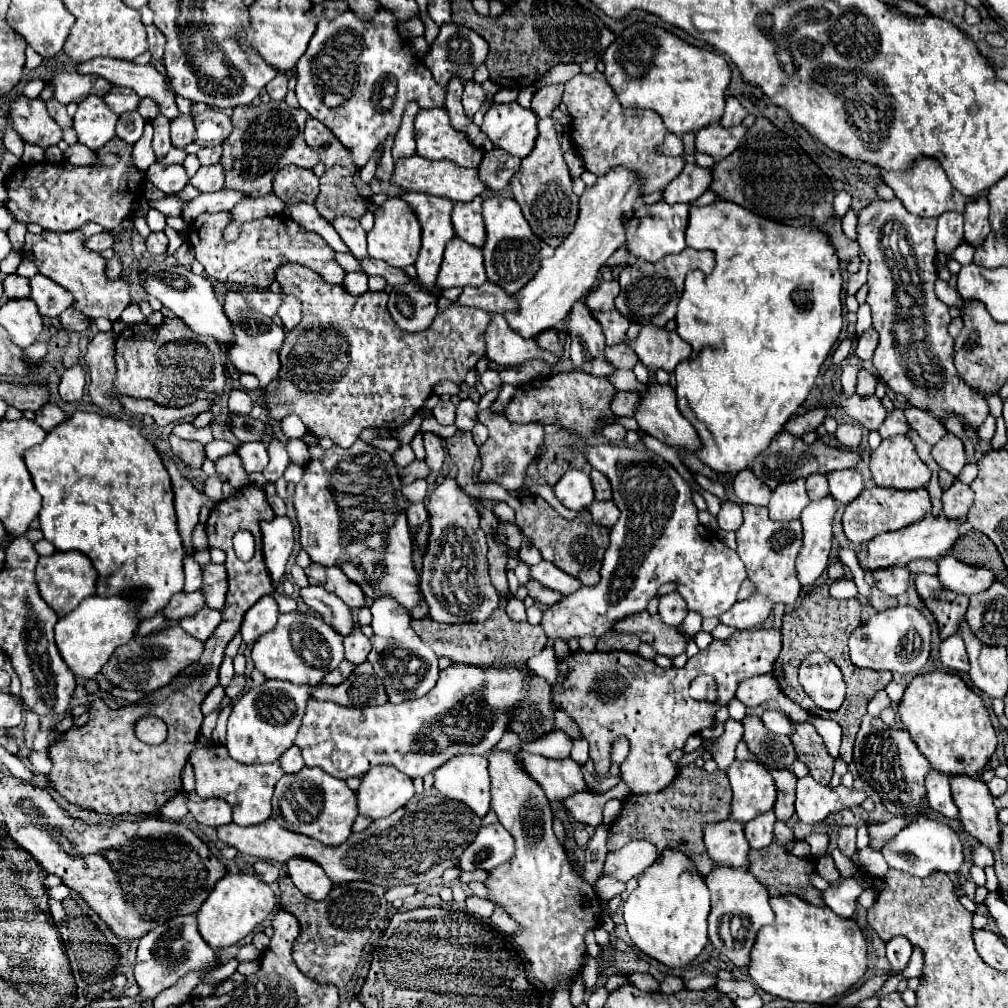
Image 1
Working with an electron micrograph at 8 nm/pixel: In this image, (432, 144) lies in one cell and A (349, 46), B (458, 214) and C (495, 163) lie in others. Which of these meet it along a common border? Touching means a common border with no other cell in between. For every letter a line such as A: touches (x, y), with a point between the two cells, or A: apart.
A: touches (432, 107)
B: apart
C: touches (481, 160)

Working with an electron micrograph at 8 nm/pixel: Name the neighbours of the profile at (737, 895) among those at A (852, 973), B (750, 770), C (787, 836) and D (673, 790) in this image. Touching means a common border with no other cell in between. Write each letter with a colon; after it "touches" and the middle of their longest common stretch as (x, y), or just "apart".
A: touches (759, 928)
B: touches (736, 820)
C: apart
D: touches (705, 846)

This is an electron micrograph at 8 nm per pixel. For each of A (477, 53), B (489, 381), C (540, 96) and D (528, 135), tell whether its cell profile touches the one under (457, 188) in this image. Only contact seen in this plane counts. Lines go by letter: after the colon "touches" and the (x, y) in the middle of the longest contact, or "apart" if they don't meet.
A: apart
B: apart
C: apart
D: apart

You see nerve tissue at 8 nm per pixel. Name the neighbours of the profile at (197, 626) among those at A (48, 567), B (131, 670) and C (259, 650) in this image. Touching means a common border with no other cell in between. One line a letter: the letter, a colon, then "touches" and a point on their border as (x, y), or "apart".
A: apart
B: touches (190, 634)
C: apart

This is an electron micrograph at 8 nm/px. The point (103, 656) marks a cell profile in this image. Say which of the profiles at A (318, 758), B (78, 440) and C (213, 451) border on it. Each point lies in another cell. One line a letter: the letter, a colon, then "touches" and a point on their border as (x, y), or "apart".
A: apart
B: touches (113, 594)
C: apart

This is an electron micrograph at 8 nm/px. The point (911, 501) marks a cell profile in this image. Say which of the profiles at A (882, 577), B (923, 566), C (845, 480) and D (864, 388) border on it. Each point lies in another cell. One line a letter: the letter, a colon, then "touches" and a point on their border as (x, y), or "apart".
A: apart
B: apart
C: touches (857, 496)
D: apart

